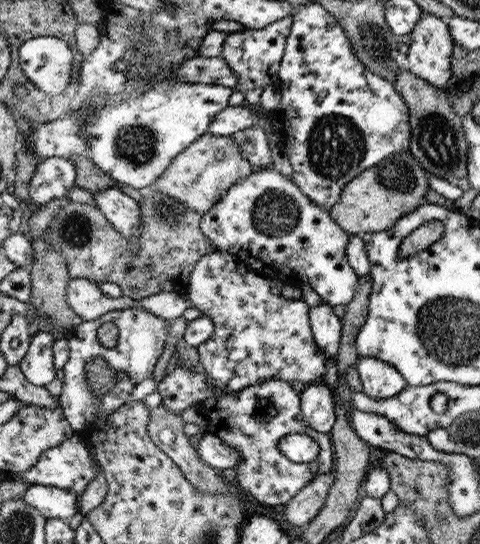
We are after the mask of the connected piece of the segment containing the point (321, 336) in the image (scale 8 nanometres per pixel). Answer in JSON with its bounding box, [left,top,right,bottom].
[309,301,342,361]

